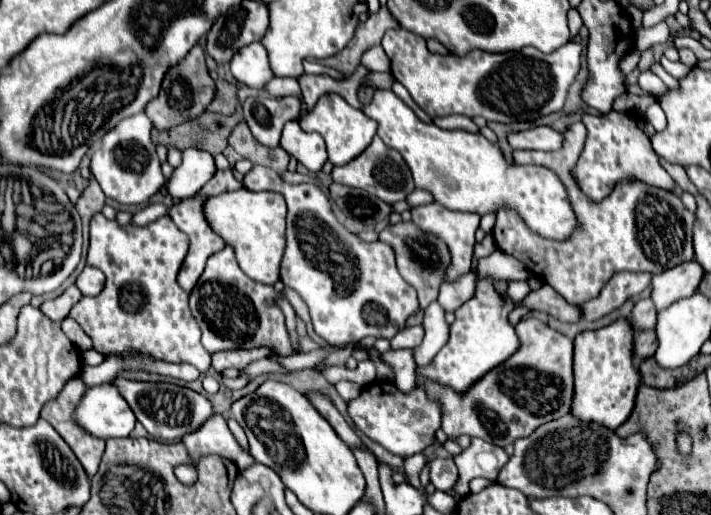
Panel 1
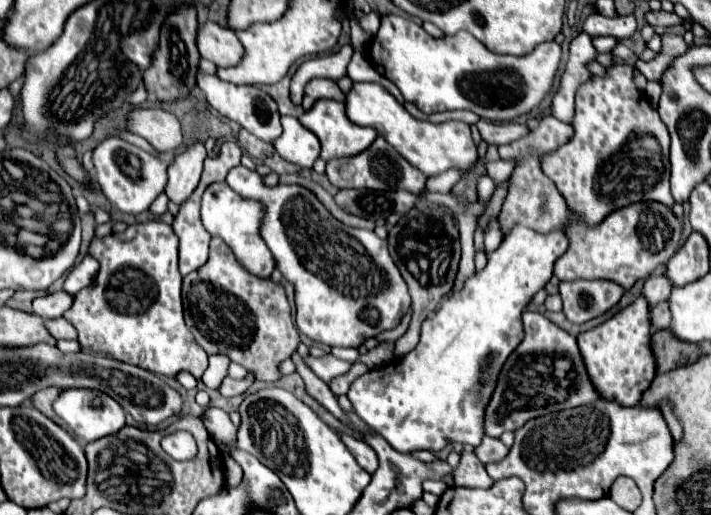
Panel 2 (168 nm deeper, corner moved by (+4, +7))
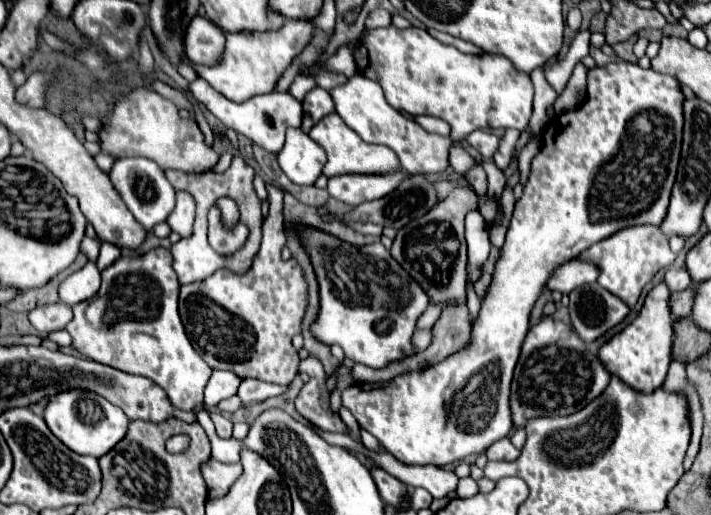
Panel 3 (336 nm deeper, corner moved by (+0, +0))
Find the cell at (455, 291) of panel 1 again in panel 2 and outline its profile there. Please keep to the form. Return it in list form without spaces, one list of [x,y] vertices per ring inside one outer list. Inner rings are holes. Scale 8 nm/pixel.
[[[494,217],[494,219],[490,219],[490,221],[488,221],[488,229],[486,229],[486,235],[484,235],[486,253],[494,251],[494,249],[500,245],[500,241],[502,241],[502,239],[504,239],[502,227],[498,225],[498,217]]]

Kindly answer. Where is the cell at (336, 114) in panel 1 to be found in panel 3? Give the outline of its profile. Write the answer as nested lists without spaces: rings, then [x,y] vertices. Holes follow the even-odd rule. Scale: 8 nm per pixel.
[[[332,112],[328,116],[324,116],[312,130],[310,130],[310,138],[316,140],[328,154],[328,162],[324,166],[324,174],[328,178],[338,176],[338,174],[386,174],[386,172],[394,172],[400,168],[398,158],[394,156],[394,152],[390,152],[390,148],[380,146],[380,144],[368,144],[364,142],[356,132],[352,132],[342,118]]]

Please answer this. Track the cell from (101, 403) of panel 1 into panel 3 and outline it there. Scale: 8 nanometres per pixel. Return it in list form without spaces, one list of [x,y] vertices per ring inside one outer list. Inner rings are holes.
[[[68,390],[58,396],[52,396],[44,410],[44,420],[54,432],[54,436],[58,436],[70,450],[78,454],[90,454],[94,458],[100,458],[110,448],[114,448],[114,444],[118,444],[126,436],[130,422],[126,414],[118,410],[118,406],[110,404],[96,392],[92,394],[86,390]]]

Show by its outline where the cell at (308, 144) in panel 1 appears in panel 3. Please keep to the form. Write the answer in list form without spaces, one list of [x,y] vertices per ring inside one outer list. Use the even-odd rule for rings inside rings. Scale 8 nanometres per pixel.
[[[288,128],[278,164],[294,184],[314,184],[326,164],[326,152],[302,128]]]

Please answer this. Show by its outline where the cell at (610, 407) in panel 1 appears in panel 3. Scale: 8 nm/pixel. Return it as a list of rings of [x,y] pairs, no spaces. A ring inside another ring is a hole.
[[[658,284],[652,288],[646,296],[646,302],[640,310],[640,314],[628,324],[622,332],[614,334],[608,342],[604,342],[598,350],[598,360],[602,366],[616,378],[620,378],[624,384],[634,388],[636,392],[654,392],[658,390],[668,372],[670,364],[670,344],[672,344],[672,316],[668,306],[670,292],[666,284]]]

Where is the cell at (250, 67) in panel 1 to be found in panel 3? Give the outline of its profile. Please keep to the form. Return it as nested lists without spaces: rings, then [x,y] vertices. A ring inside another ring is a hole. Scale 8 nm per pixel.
[[[196,16],[190,22],[186,34],[186,56],[192,64],[216,66],[222,60],[226,46],[226,34],[214,22],[204,16]]]

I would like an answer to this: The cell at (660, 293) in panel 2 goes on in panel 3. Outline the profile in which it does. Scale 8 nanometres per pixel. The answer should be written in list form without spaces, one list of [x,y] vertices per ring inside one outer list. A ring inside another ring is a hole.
[[[670,268],[664,274],[664,284],[670,288],[670,292],[682,292],[682,290],[686,290],[690,286],[690,282],[692,282],[690,274],[684,268],[682,270]]]

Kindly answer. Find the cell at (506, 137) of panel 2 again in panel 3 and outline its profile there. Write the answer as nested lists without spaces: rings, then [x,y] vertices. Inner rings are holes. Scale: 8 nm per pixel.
[[[482,130],[472,132],[466,140],[468,140],[468,142],[482,154],[482,160],[492,158],[494,152],[496,152],[498,146],[500,146],[500,138],[498,138],[498,136],[488,134],[488,132],[482,132]]]

